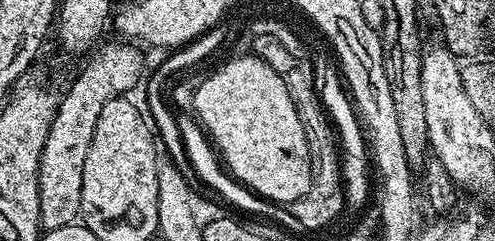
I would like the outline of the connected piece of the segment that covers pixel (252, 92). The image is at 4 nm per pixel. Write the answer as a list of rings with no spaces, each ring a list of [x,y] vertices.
[[[249,56],[234,57],[224,62],[211,77],[203,76],[195,92],[193,112],[216,146],[225,168],[241,184],[267,201],[289,203],[300,199],[310,189],[308,139],[304,139],[304,127],[288,95],[288,87],[284,87],[284,79],[280,79],[261,57]]]

